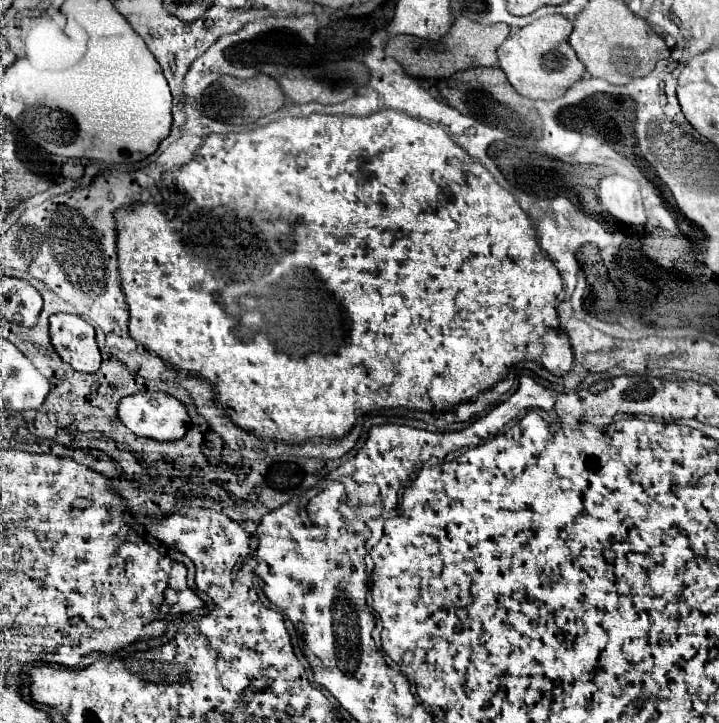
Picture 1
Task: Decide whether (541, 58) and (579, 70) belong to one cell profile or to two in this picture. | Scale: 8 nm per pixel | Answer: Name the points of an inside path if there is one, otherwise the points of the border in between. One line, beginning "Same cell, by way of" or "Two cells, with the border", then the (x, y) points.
Same cell, by way of (560, 64)

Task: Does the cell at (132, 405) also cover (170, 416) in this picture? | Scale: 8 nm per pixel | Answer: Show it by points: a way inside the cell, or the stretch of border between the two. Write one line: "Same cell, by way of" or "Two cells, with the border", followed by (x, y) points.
Same cell, by way of (145, 406), (163, 414)

